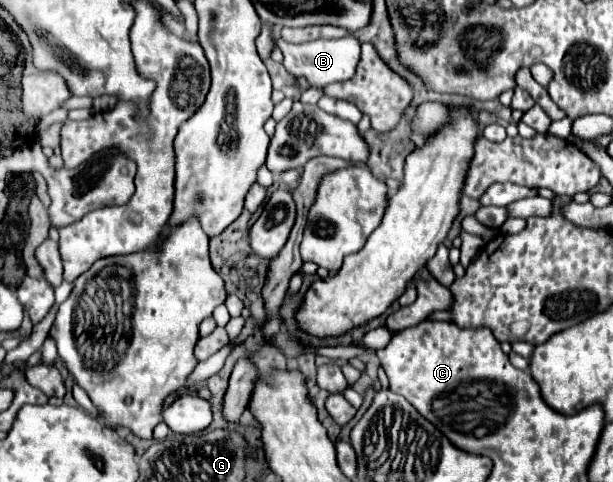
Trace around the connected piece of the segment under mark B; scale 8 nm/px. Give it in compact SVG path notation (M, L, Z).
M346 35L342 39L316 39L300 45L286 43L284 39L278 39L278 45L284 53L282 65L294 79L306 79L310 85L324 89L330 83L346 81L354 75L356 65L358 65L358 55L360 55L360 41L354 39L352 35Z

